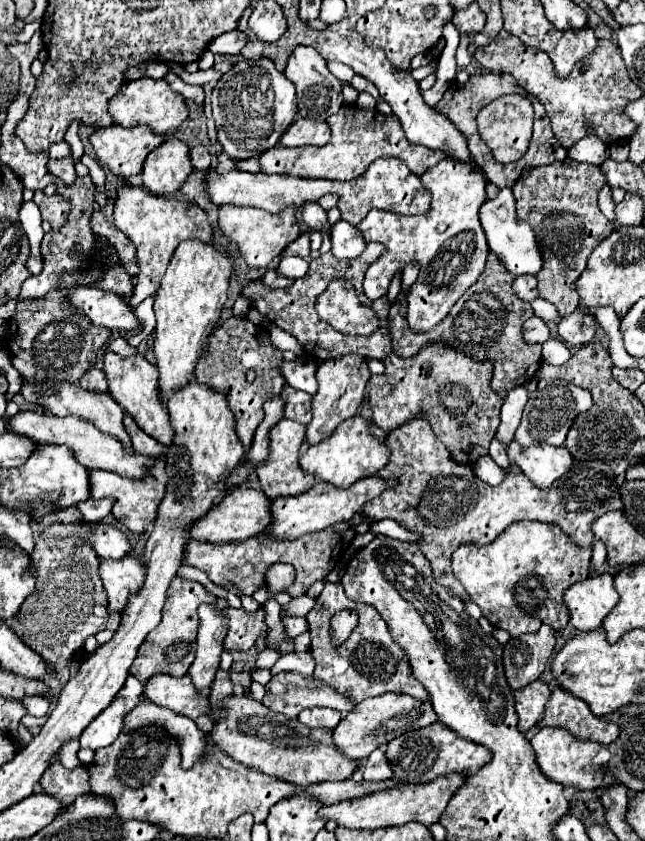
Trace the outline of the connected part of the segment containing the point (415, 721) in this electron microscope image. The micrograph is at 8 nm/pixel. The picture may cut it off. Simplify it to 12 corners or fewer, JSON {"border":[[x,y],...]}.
{"border":[[384,693],[334,729],[350,759],[434,721],[430,701]]}

